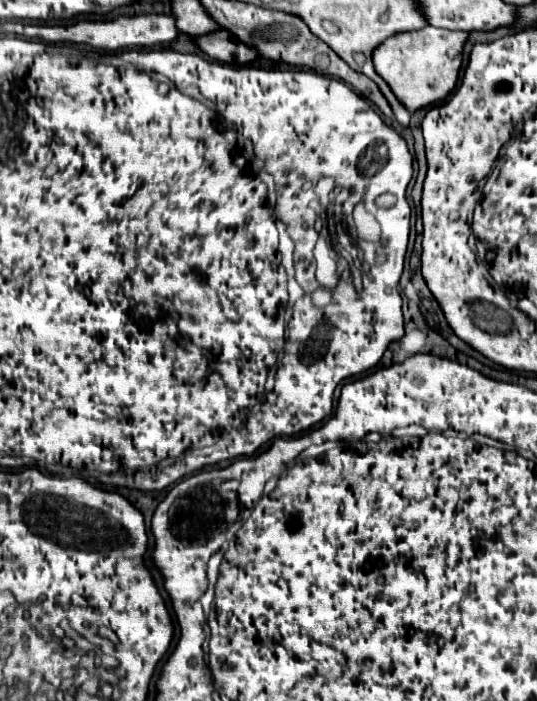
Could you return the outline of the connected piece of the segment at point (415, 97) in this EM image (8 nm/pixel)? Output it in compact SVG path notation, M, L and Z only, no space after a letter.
M425 26L423 30L409 30L403 34L393 34L375 48L373 62L375 72L385 78L393 94L403 106L413 114L415 110L443 100L457 84L457 74L461 66L461 50L467 40L465 32L451 32L443 28Z

